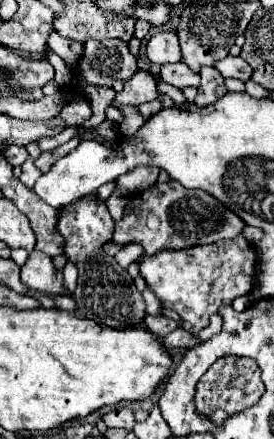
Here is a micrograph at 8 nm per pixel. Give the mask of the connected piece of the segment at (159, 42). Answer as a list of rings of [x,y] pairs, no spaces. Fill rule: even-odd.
[[[155,33],[147,43],[147,57],[157,65],[183,61],[179,39],[175,33]]]

